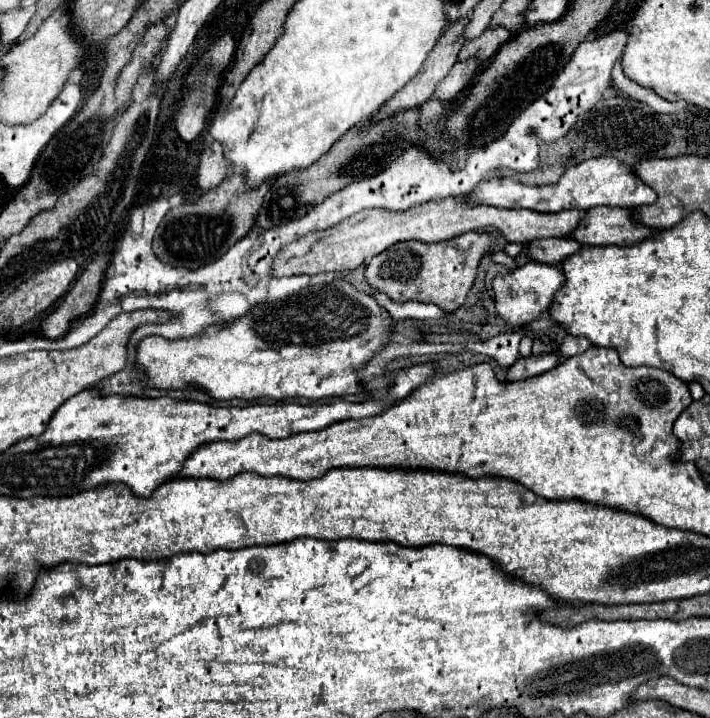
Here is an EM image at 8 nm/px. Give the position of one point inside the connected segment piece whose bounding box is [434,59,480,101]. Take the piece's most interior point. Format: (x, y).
(461, 75)

